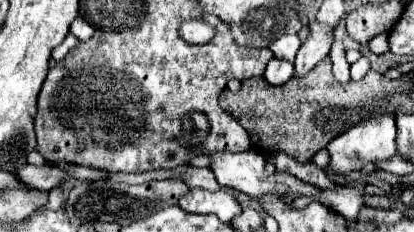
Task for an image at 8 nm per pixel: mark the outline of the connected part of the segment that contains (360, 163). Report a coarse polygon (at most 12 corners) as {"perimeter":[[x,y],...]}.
{"perimeter":[[392,114],[362,120],[328,146],[338,172],[396,154]]}

